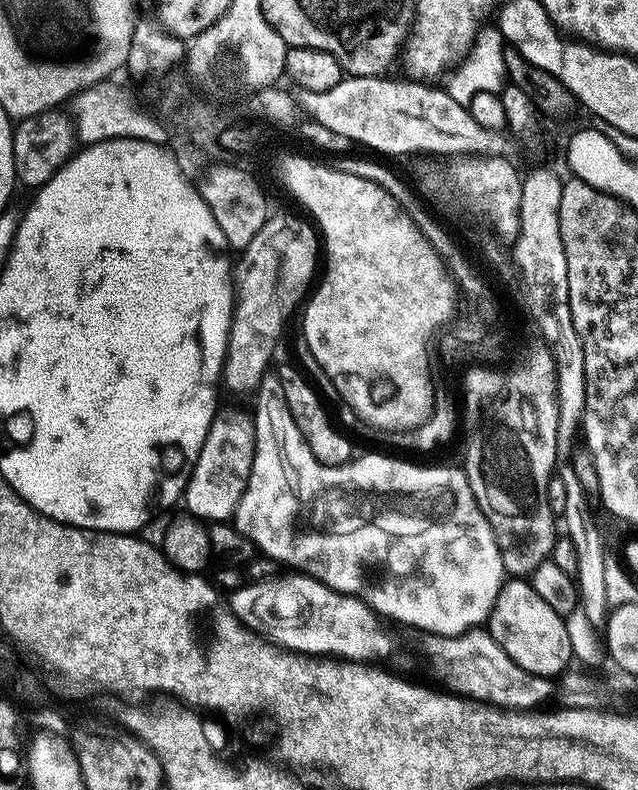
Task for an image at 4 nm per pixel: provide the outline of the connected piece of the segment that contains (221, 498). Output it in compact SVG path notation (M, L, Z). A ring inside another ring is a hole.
M219 407L207 432L206 442L188 480L182 500L185 509L204 522L224 522L235 515L237 504L248 485L256 452L256 425L253 415L238 408Z

